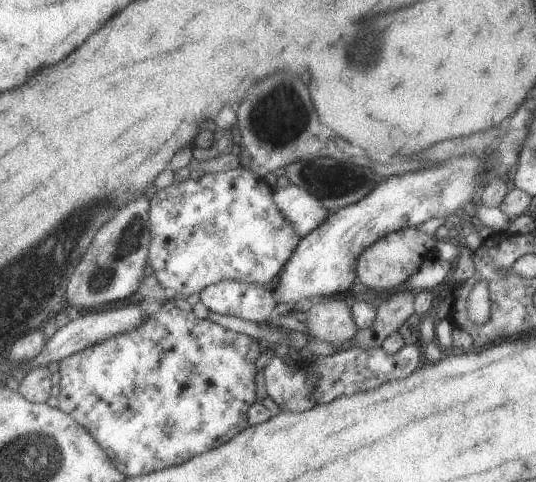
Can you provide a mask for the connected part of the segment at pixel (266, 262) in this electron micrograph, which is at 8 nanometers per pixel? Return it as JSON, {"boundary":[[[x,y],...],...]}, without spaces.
{"boundary":[[[242,166],[231,170],[225,170],[215,173],[206,173],[199,180],[187,179],[185,181],[174,181],[171,185],[163,190],[154,192],[154,196],[149,201],[149,231],[151,241],[148,245],[147,264],[152,268],[153,275],[163,288],[172,288],[175,292],[180,292],[184,296],[190,296],[194,292],[199,293],[208,285],[220,281],[240,281],[243,283],[252,283],[267,286],[269,280],[272,280],[284,266],[292,251],[296,248],[299,240],[302,238],[293,226],[281,215],[272,198],[273,189],[264,181],[263,178],[257,177],[251,170]]]}

